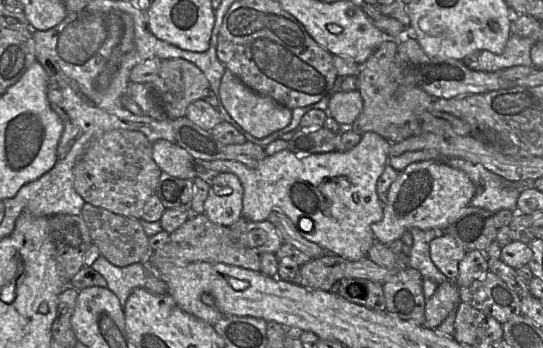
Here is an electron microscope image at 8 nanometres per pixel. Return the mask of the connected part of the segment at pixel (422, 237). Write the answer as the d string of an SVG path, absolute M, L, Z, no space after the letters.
M412 228L409 231L413 245L410 248L408 266L419 271L423 278L431 279L438 285L446 281L447 277L439 271L430 257L430 242L439 236L436 236L432 229Z

